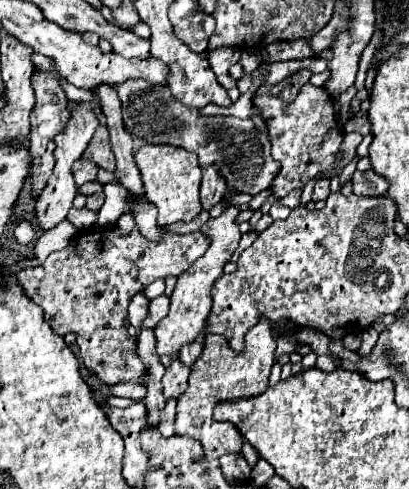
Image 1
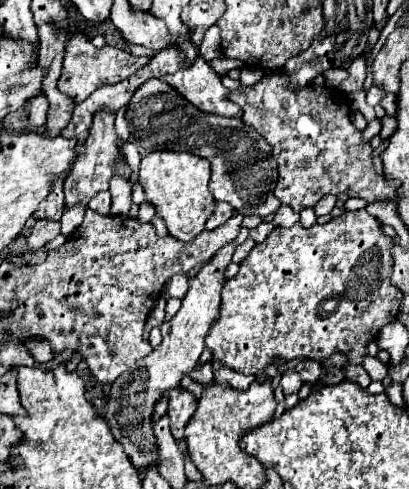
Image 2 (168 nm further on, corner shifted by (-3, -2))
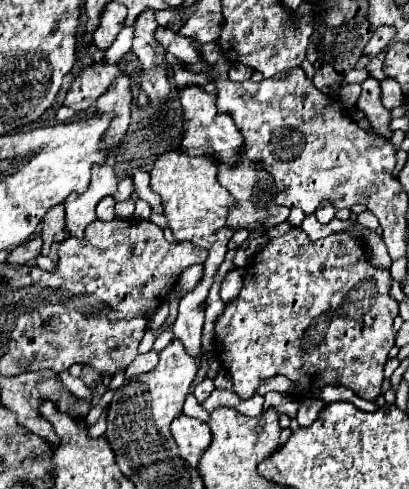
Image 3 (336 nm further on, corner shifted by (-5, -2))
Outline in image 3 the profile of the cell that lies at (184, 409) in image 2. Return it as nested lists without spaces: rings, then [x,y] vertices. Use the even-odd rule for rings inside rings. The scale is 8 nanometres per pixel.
[[[180,415],[180,419],[174,419],[172,423],[172,435],[178,445],[178,455],[190,467],[196,469],[202,453],[208,449],[208,443],[212,441],[210,427],[200,419]]]

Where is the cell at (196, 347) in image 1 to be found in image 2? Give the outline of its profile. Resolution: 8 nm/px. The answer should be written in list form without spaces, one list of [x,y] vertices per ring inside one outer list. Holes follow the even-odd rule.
[[[208,361],[208,363],[202,363],[202,365],[196,365],[190,373],[188,373],[190,377],[192,377],[192,381],[196,381],[196,383],[202,383],[202,385],[208,385],[210,381],[214,381],[214,373],[212,373],[212,363]]]

